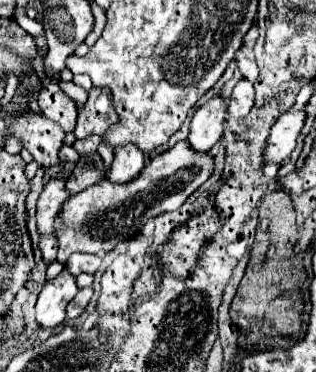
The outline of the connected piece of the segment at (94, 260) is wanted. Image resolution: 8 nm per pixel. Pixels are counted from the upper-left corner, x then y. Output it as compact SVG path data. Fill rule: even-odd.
M72 253L68 257L66 269L72 275L80 275L80 273L96 273L100 267L100 257L98 255L84 255L84 253Z

